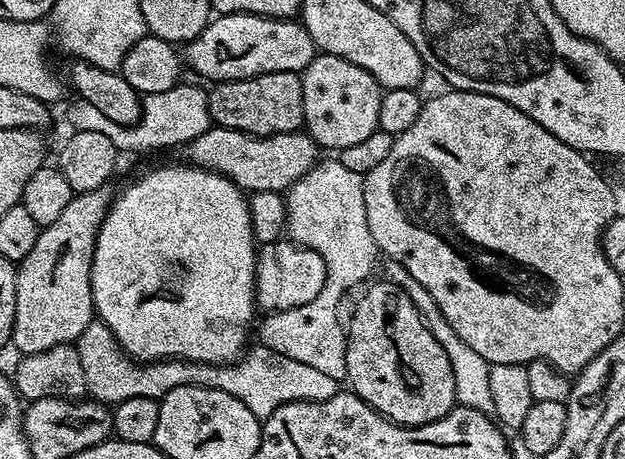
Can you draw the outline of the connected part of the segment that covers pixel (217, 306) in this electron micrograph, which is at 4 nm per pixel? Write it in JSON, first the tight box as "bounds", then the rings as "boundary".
{"bounds":[91,162,257,364],"boundary":[[[190,162],[167,164],[164,168],[151,168],[144,176],[139,176],[123,193],[111,201],[111,208],[103,225],[99,227],[93,266],[91,267],[91,285],[98,319],[115,329],[115,336],[128,356],[139,362],[163,362],[168,358],[186,358],[197,363],[233,364],[243,356],[248,347],[247,335],[252,335],[251,319],[257,313],[255,302],[255,257],[256,245],[253,243],[251,212],[248,197],[243,189],[236,186],[220,172],[211,172],[207,168],[197,168]]]}

